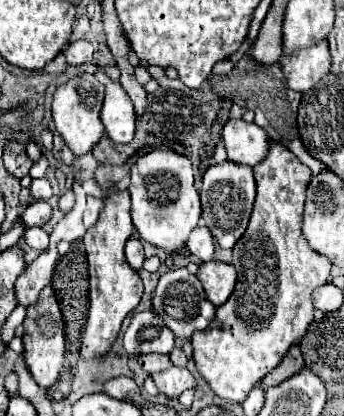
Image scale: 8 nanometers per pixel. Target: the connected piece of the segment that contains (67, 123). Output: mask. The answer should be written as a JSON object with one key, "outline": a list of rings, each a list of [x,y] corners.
{"outline":[[[78,74],[76,78],[68,80],[66,84],[58,86],[52,100],[52,118],[56,132],[66,140],[68,148],[82,156],[92,150],[92,146],[102,138],[104,126],[100,122],[100,108],[104,102],[104,86],[100,80],[96,80],[94,74]]]}

